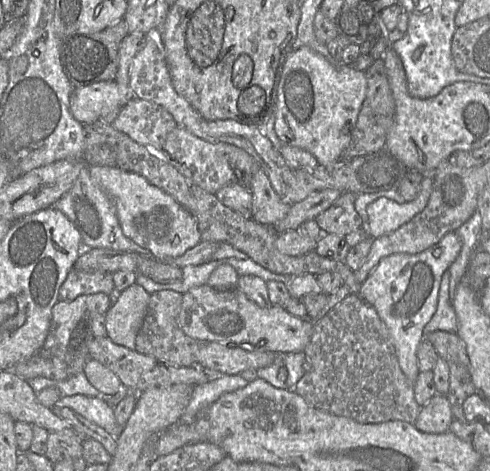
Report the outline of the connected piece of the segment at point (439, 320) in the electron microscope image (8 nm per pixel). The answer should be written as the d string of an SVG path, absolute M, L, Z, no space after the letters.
M448 270L442 275L438 292L437 308L431 320L423 329L424 338L435 331L448 333L457 332L458 322L449 298L450 273Z

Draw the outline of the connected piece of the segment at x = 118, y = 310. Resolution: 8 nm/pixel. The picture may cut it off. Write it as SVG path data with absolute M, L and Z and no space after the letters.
M134 283L123 290L116 303L109 307L105 313L105 327L107 337L115 344L135 349L136 337L147 313L150 295L142 286Z

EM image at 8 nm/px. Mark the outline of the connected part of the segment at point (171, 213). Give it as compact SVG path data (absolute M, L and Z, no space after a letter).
M100 165L90 166L89 173L97 186L112 199L123 234L151 251L154 258L176 258L201 241L195 217L143 176L118 167Z

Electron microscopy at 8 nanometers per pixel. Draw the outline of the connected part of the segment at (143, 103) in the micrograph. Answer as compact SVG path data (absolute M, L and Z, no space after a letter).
M133 97L121 108L112 126L155 152L209 193L216 194L219 189L231 183L238 183L249 189L255 173L261 168L245 150L229 143L214 143L193 135L181 127L164 107L147 100Z

